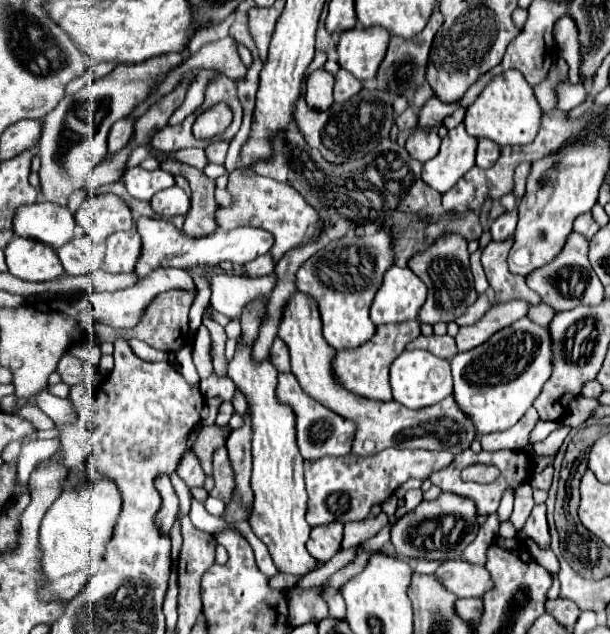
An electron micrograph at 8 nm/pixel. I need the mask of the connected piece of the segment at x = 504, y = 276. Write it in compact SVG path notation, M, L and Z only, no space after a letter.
M509 237L507 241L491 241L483 249L481 263L483 263L485 275L499 303L521 299L521 301L527 301L531 307L537 307L541 303L541 297L537 297L537 293L525 285L523 277L511 273L507 267L507 255L511 251L511 241L513 237Z

